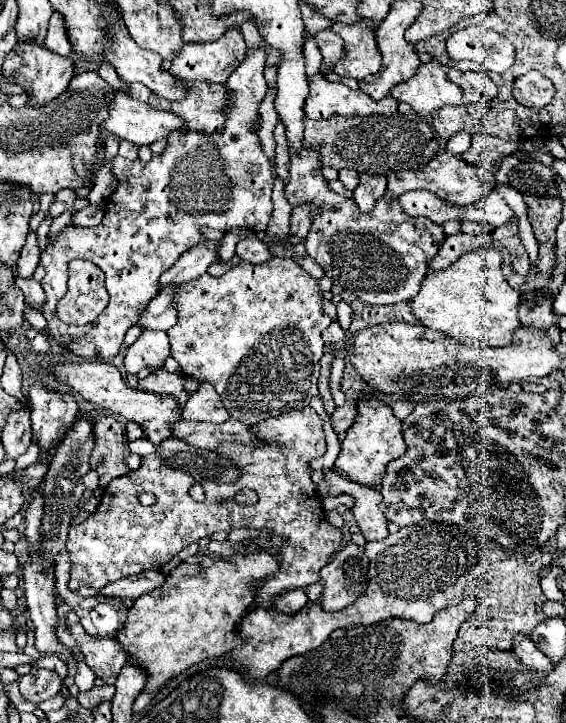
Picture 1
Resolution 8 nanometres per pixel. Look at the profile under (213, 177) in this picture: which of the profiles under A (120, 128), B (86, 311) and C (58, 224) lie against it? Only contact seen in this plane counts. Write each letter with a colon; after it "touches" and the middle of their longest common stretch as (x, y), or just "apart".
A: touches (174, 130)
B: touches (66, 292)
C: touches (58, 234)

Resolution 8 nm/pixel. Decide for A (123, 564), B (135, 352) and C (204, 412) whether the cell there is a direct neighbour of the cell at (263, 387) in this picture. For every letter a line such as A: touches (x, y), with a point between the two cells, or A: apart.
A: touches (279, 415)
B: touches (169, 342)
C: touches (219, 396)

